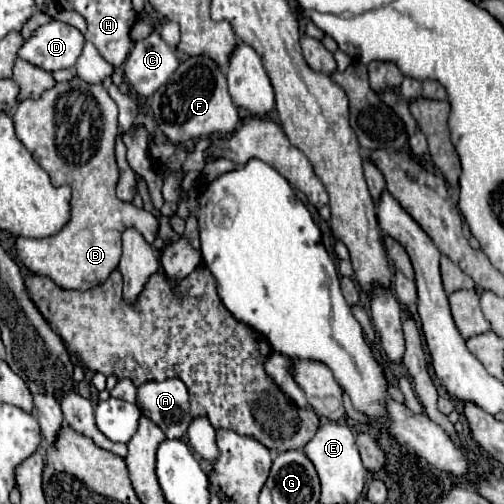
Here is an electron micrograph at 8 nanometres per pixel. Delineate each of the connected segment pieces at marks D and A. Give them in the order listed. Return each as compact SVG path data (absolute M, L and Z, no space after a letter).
M51 21L35 31L19 49L19 57L45 71L73 67L81 55L85 38L75 27L63 21Z
M181 379L143 383L139 387L137 405L163 429L167 439L181 439L193 419L187 387Z

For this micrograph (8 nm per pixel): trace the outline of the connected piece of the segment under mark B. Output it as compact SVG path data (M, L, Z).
M79 77L57 83L39 99L19 101L13 123L17 139L47 171L51 183L71 187L71 215L59 233L43 239L17 237L17 257L29 271L49 277L61 289L85 291L103 283L117 269L123 229L137 227L147 243L155 241L157 219L149 211L115 197L121 173L115 163L117 105L103 85L87 85Z

